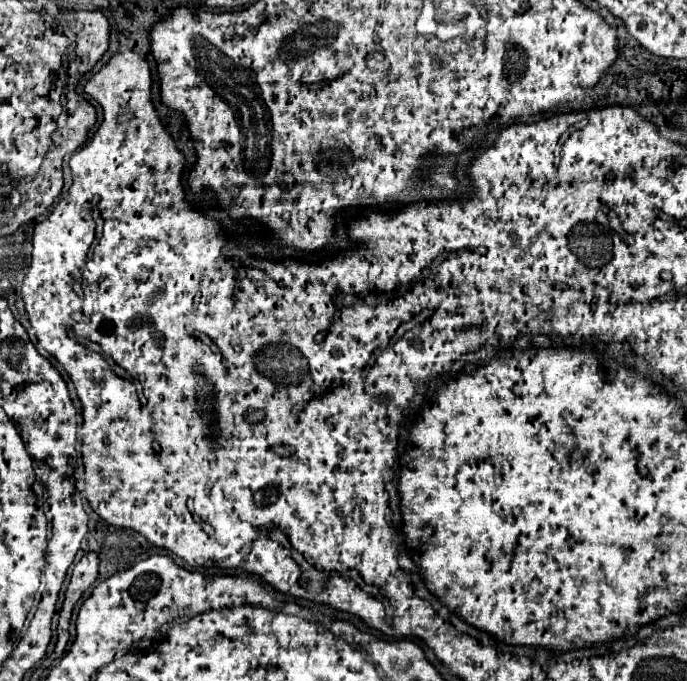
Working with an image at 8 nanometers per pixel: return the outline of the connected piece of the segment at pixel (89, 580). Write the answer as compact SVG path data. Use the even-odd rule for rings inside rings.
M87 552L73 568L73 574L71 574L71 584L67 586L67 592L65 592L65 602L63 602L63 608L61 608L61 614L59 614L59 630L63 636L59 636L59 646L67 642L67 630L69 630L69 620L71 620L71 612L73 612L73 606L77 604L77 600L85 594L85 590L91 588L91 584L97 580L97 568L99 568L99 558L95 552Z

